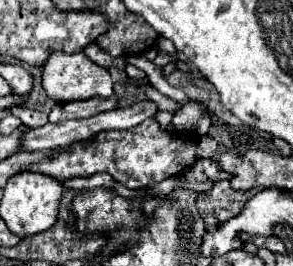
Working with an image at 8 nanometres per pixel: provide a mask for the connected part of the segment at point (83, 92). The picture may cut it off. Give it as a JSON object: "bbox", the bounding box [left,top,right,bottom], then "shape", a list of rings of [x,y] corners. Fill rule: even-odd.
{"bbox":[42,53,114,103],"shape":[[[54,53],[50,55],[50,59],[44,65],[44,73],[42,73],[42,87],[48,93],[48,97],[52,97],[58,103],[70,103],[70,101],[84,101],[84,99],[92,99],[96,95],[100,97],[110,97],[114,93],[114,83],[112,77],[108,73],[108,69],[92,63],[84,53]]]}

